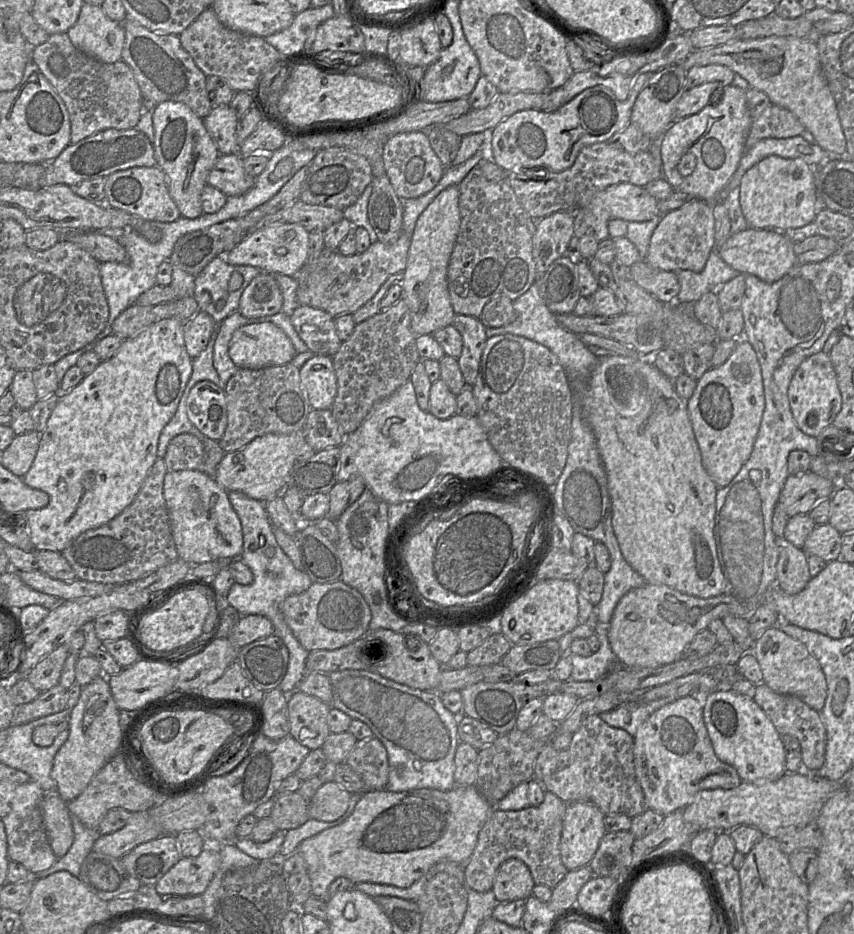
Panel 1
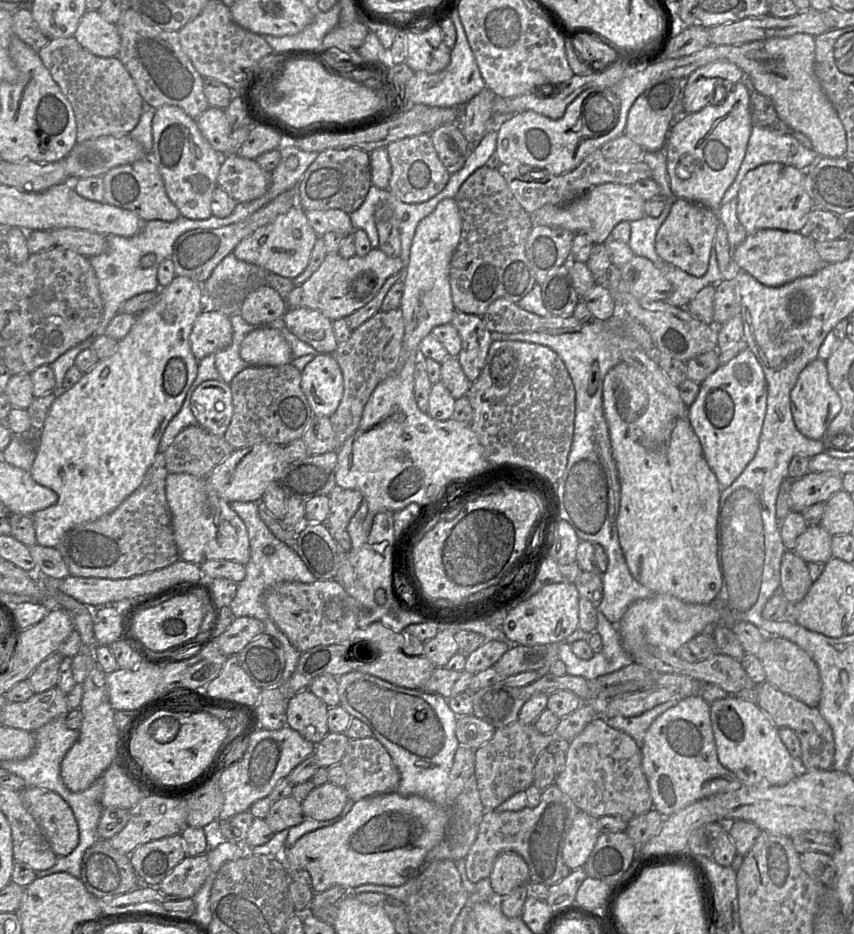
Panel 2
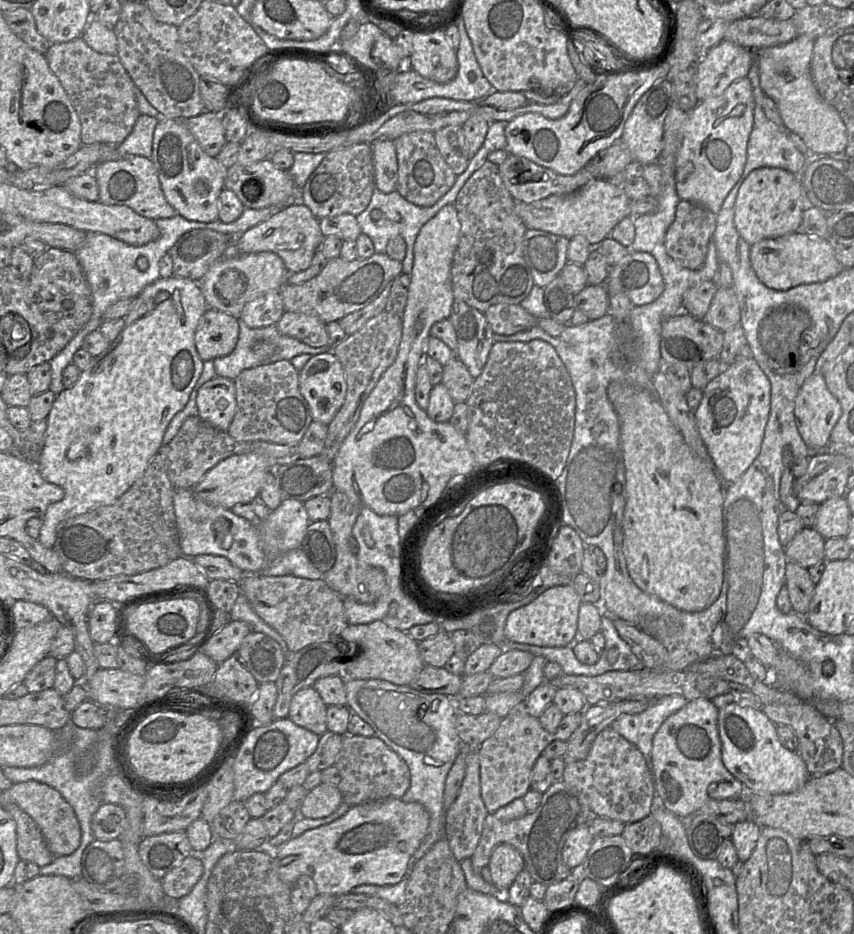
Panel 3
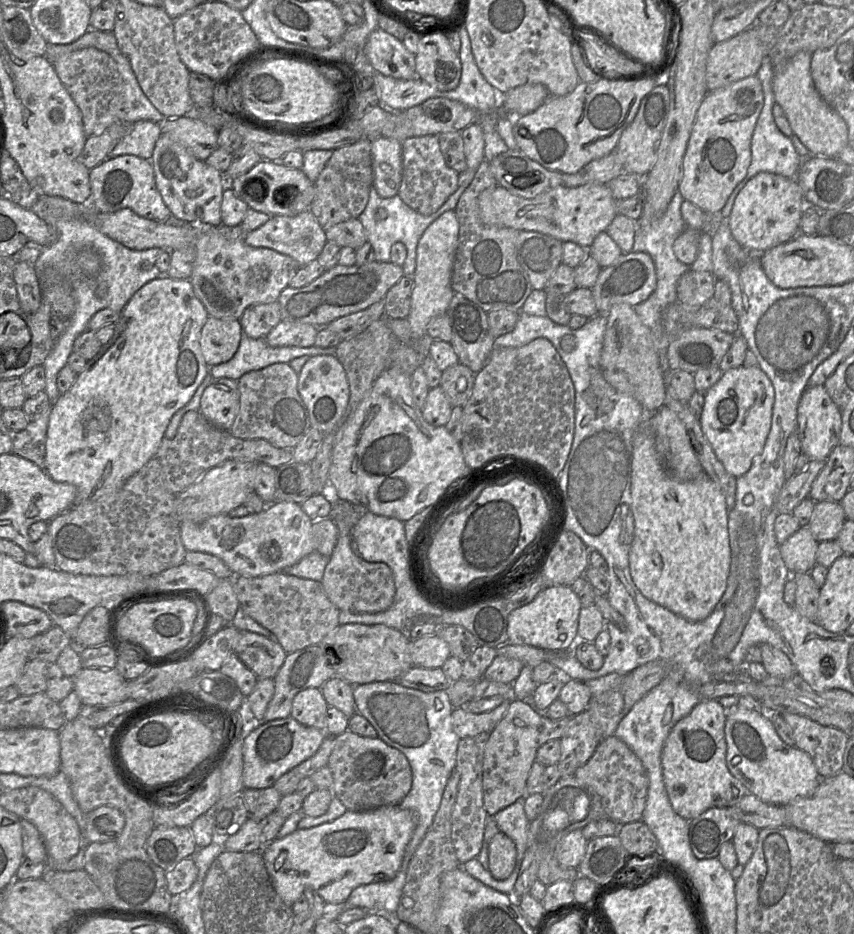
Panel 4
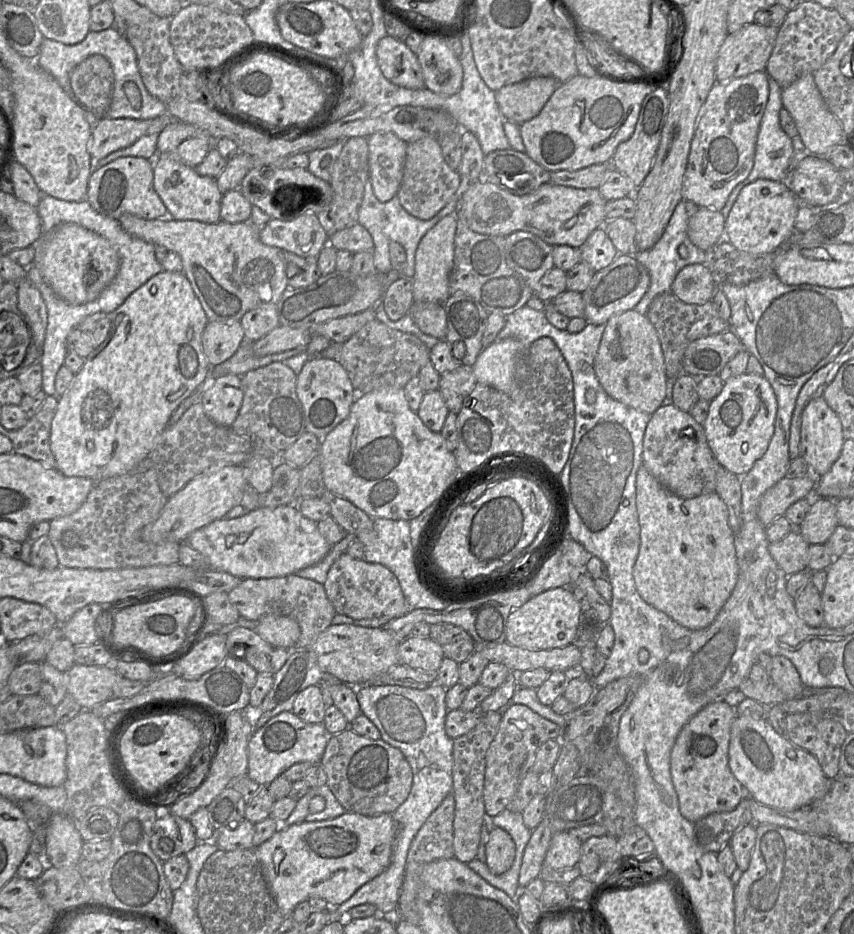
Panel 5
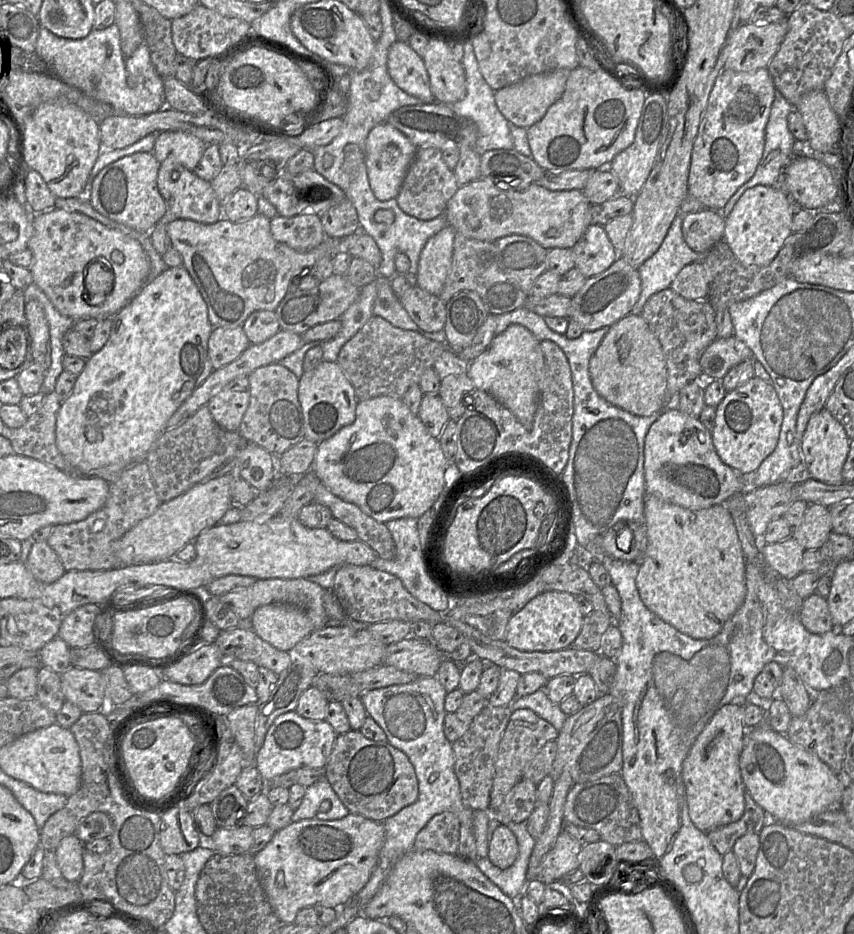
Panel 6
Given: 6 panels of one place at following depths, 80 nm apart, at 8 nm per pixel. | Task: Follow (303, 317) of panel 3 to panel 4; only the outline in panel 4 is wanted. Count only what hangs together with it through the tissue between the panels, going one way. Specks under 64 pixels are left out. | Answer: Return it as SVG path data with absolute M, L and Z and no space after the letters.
M281 320L264 338L272 347L315 345L318 328L311 324Z

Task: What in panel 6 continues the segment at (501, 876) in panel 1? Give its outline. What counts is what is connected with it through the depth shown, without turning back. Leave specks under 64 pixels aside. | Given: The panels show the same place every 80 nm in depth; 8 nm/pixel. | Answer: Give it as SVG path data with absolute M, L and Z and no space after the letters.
M504 824L493 831L488 845L488 858L493 865L504 870L516 861L518 842L513 832Z

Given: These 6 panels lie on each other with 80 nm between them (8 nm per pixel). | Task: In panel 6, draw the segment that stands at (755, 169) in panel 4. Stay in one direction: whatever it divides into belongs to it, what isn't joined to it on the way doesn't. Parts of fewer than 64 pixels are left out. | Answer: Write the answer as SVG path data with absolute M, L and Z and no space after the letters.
M775 90L775 98L765 128L764 152L754 175L744 184L744 192L756 185L782 187L783 170L793 158L793 144L796 140L790 132L787 124L787 116L794 109L794 105L788 102L780 91Z

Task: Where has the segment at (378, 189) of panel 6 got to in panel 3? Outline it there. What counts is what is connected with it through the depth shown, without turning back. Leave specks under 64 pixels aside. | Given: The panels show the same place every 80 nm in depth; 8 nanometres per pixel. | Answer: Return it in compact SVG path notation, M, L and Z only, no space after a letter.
M376 140L372 144L375 186L387 194L396 191L398 162L392 140Z

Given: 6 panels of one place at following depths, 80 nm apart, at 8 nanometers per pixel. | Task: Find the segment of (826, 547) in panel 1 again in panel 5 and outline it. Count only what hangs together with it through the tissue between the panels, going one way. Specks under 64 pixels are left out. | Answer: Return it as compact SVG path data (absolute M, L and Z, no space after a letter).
M797 529L792 530L782 540L770 543L768 550L774 561L787 576L807 570L809 544Z

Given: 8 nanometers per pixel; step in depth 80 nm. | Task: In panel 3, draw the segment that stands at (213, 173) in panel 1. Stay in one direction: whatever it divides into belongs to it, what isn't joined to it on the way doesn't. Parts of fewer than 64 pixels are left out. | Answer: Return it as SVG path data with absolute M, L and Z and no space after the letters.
M270 158L248 165L235 163L226 170L225 188L231 190L245 208L284 208L300 201L300 190L288 171L277 168Z

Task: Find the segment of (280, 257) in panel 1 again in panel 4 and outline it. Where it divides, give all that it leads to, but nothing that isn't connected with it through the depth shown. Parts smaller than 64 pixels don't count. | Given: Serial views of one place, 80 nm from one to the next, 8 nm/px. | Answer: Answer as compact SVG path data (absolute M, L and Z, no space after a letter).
M310 211L295 216L276 215L259 228L244 235L244 241L252 247L272 249L294 259L299 267L306 266L320 255L327 242L325 229L318 223Z

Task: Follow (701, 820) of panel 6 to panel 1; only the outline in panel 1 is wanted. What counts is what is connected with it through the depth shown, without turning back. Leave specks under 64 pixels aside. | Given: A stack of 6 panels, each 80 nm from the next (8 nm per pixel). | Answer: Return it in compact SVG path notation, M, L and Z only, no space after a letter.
M685 696L668 703L644 721L634 739L634 766L636 777L642 787L648 809L664 816L683 810L694 801L701 790L734 789L742 779L734 767L722 762L715 754L703 719L702 696Z

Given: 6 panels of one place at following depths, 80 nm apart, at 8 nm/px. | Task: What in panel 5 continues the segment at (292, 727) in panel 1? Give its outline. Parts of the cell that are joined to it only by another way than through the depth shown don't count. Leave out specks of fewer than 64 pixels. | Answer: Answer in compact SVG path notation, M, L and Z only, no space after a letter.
M325 685L309 686L296 697L292 712L301 720L318 724L324 722L325 710Z

